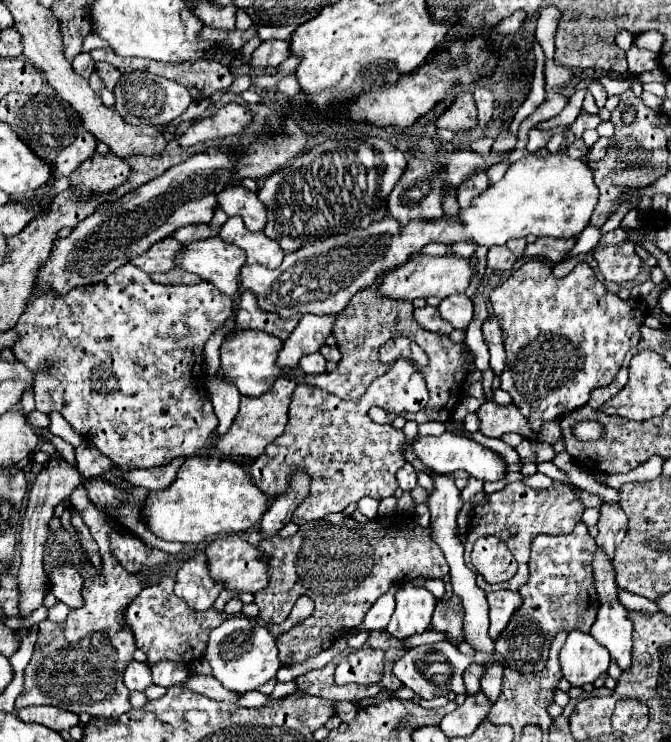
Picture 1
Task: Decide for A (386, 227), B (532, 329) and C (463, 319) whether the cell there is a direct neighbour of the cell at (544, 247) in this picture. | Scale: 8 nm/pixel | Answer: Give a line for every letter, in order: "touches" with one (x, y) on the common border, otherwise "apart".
A: touches (556, 238)
B: touches (542, 259)
C: apart

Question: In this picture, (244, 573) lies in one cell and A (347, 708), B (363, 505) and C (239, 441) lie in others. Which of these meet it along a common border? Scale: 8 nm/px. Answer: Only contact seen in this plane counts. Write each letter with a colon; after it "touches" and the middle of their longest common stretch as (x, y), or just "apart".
A: apart
B: apart
C: apart

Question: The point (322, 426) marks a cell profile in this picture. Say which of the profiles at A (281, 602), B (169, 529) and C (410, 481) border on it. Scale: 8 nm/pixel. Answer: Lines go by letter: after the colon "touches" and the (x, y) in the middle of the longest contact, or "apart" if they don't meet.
A: touches (321, 518)
B: touches (257, 485)
C: touches (396, 474)

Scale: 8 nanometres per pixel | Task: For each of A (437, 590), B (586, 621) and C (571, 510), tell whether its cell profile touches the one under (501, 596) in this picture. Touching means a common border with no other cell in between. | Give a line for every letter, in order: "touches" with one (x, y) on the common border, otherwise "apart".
A: apart
B: touches (511, 615)
C: touches (502, 588)

